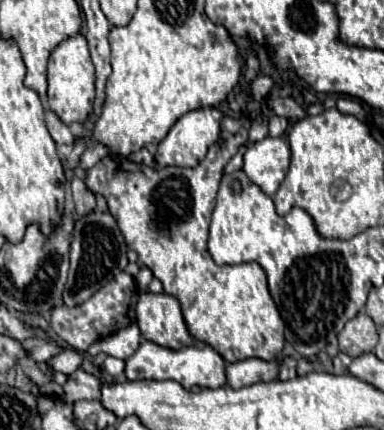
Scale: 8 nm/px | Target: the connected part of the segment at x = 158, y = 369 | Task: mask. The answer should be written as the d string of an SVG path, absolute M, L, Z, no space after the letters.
M142 339L138 351L126 359L126 379L128 381L142 381L142 379L172 379L178 381L184 389L190 389L194 385L200 387L222 387L226 383L224 375L224 359L214 351L212 347L186 347L180 351L172 351L166 347L160 347L152 341Z

